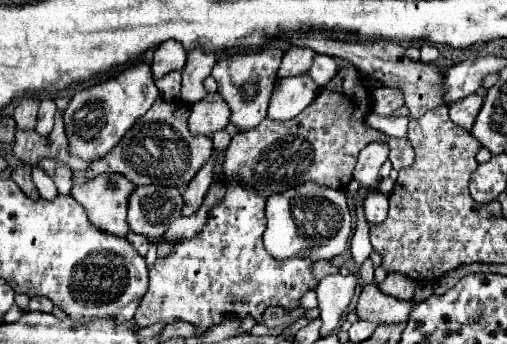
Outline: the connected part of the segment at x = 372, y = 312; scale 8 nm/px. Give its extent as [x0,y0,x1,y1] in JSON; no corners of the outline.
[356,285,412,325]

